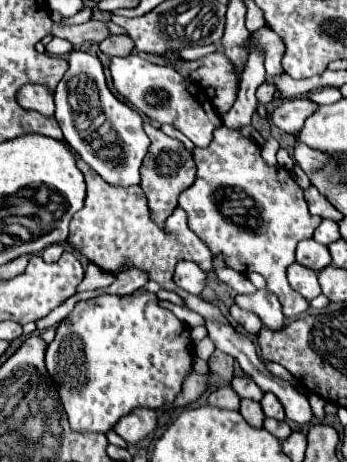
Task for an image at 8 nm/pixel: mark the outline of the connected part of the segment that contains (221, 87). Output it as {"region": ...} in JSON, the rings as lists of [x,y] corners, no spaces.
{"region":[[[215,51],[197,61],[179,61],[173,65],[183,77],[203,87],[215,87],[215,111],[225,115],[237,99],[237,71],[223,51]]]}

